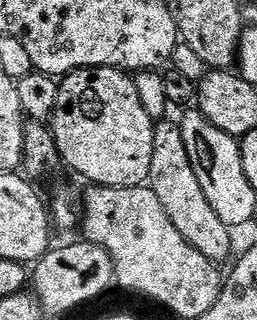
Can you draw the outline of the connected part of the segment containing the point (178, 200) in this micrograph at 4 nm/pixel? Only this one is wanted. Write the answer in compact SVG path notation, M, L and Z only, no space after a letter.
M171 118L159 119L155 124L153 159L150 162L148 185L162 203L162 208L170 216L171 223L182 233L183 238L198 252L217 264L231 257L230 229L210 207L206 194L201 190L201 182L193 170L193 162L200 155L201 137L190 136L182 131L179 123Z

